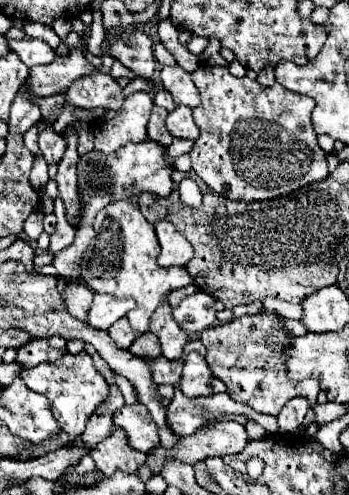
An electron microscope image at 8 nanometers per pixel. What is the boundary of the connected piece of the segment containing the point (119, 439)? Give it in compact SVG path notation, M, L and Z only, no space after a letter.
M111 427L111 433L91 451L91 457L105 477L111 477L115 471L135 473L145 463L145 453L129 447L125 433L117 427Z

